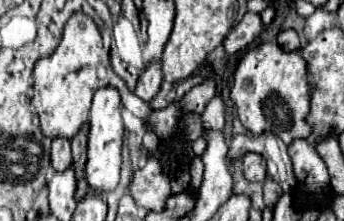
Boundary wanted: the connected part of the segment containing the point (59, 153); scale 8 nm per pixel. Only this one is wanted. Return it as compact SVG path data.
M55 137L51 147L51 165L63 171L71 165L71 141L67 137Z

